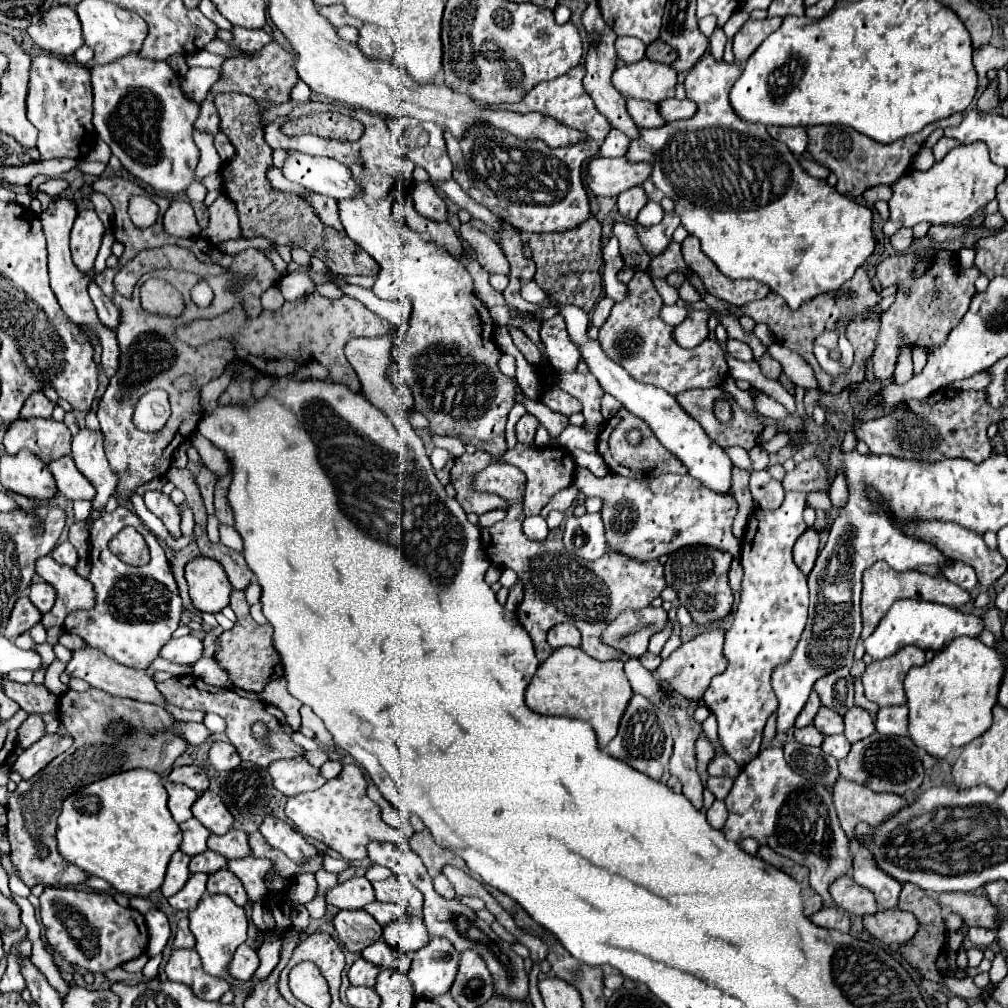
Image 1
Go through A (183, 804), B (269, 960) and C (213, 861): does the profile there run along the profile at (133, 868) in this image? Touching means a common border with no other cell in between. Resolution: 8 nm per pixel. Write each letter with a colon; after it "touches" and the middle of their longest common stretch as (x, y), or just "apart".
A: touches (166, 803)
B: apart
C: apart

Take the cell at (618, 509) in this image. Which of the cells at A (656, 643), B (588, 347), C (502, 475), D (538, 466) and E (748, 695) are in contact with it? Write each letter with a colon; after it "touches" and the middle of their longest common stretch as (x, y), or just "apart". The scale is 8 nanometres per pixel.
A: apart
B: touches (706, 485)
C: touches (631, 558)
D: touches (574, 474)
E: touches (740, 549)

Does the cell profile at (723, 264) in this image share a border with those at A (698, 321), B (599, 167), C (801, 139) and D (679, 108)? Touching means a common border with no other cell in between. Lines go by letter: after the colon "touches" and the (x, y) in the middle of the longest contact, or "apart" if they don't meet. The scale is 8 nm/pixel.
A: apart
B: touches (641, 161)
C: touches (782, 142)
D: touches (686, 118)

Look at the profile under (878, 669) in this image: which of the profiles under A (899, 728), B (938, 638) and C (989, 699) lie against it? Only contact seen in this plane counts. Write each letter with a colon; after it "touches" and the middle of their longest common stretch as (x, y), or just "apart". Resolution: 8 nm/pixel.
A: touches (892, 705)
B: touches (901, 650)
C: touches (905, 678)

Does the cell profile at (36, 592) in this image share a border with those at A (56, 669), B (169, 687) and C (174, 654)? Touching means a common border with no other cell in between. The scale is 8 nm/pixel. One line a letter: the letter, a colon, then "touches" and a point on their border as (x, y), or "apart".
A: apart
B: apart
C: apart

